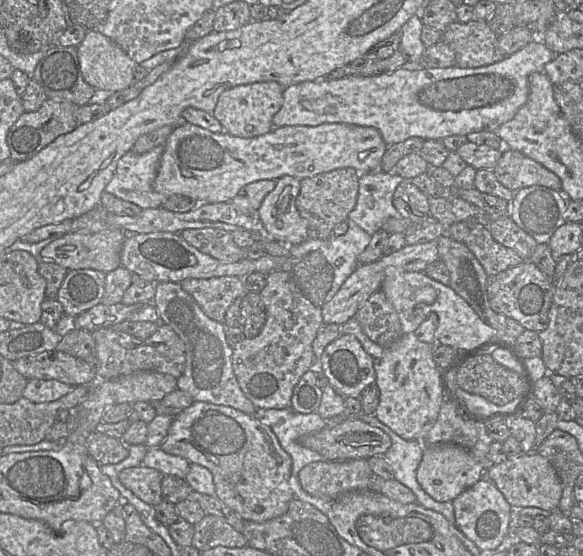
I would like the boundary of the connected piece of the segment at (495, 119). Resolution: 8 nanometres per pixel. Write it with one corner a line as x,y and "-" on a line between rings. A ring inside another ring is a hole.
535,38
501,61
478,68
456,65
422,69
400,67
377,76
305,81
284,88
282,106
272,123
274,127
324,123
368,126
377,129
387,145
411,137
442,140
479,131
496,133
526,103
529,75
544,72
545,65
555,56
541,39

